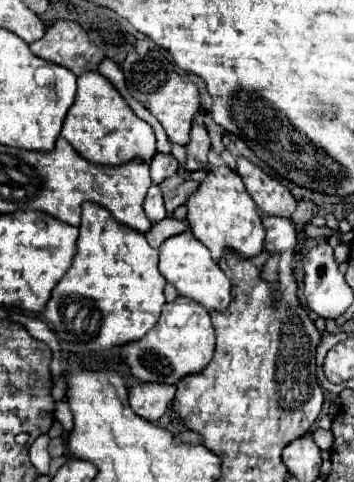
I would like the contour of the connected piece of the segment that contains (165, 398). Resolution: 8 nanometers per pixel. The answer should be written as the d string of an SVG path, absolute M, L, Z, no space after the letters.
M138 383L130 389L130 407L136 415L146 417L148 421L158 421L172 403L176 385L162 383Z

